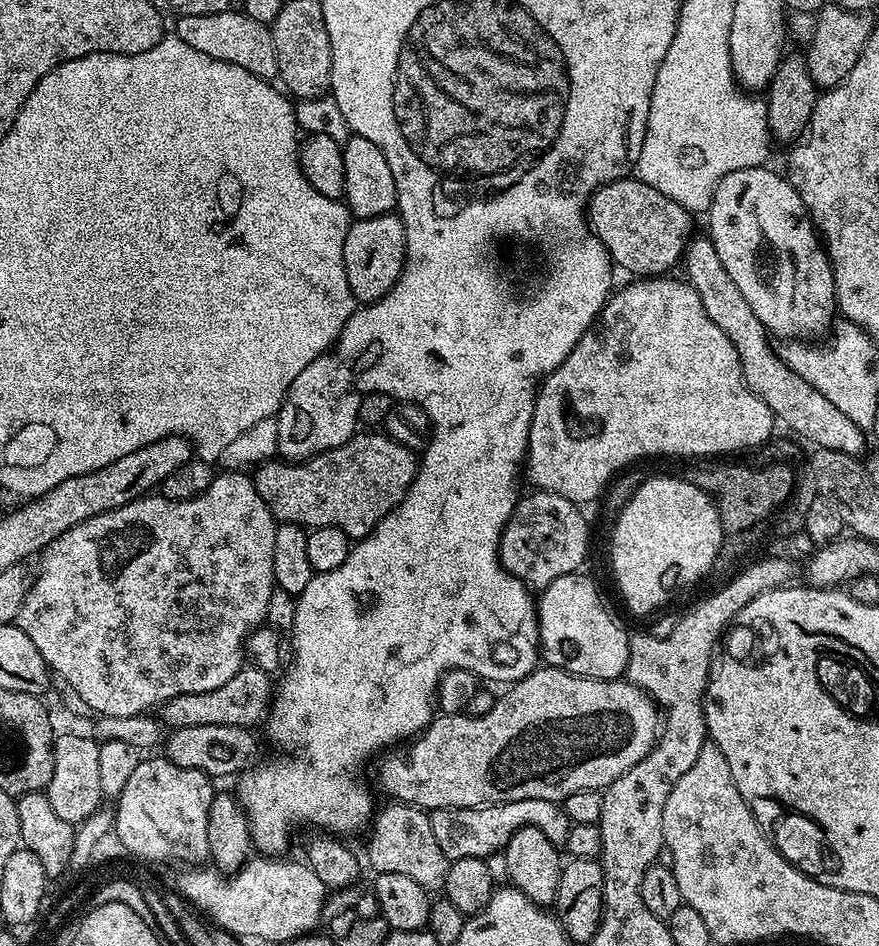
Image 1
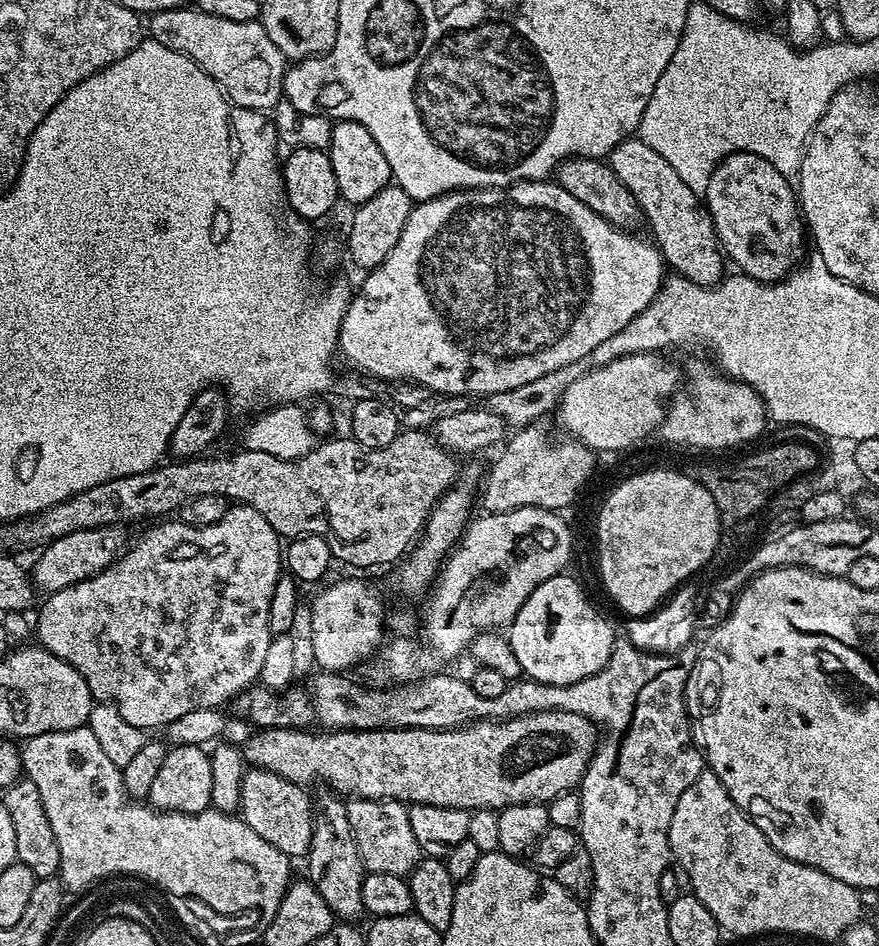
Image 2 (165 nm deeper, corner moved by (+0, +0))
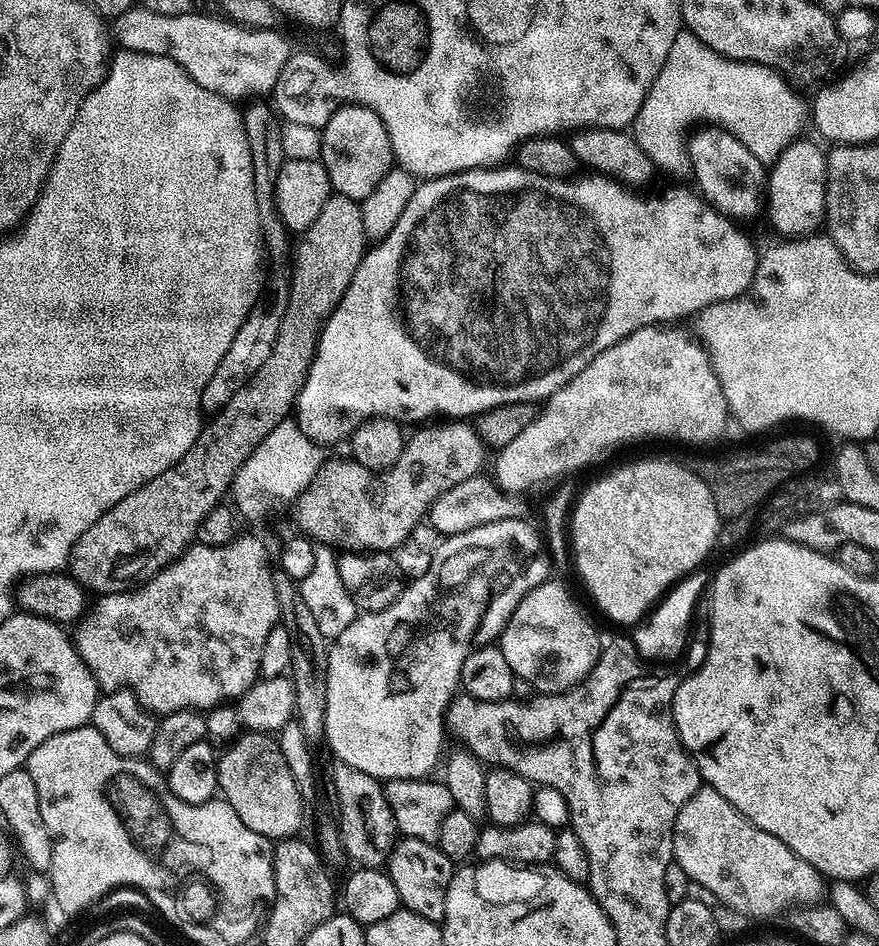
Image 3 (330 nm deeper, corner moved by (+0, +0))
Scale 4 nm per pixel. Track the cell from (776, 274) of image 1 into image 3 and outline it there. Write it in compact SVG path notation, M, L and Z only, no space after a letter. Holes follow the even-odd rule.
M700 126L687 137L686 143L691 179L696 179L695 187L716 211L732 217L737 222L744 222L747 216L754 215L759 208L761 211L762 193L766 188L766 166L761 160L754 158L754 154L750 154L750 150L746 150L746 146L742 146L742 142L738 142L734 134L724 128Z

